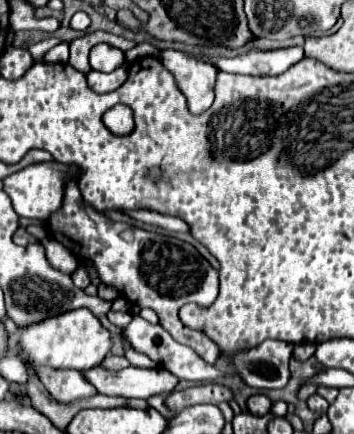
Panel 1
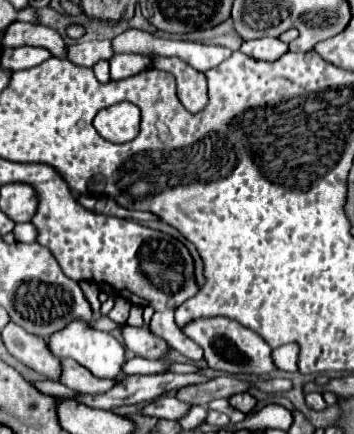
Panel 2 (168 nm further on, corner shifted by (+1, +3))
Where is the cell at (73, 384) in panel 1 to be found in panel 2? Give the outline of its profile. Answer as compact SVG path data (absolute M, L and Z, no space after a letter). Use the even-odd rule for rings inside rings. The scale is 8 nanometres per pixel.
M9 322L3 330L3 344L5 348L23 364L27 364L29 368L37 370L39 374L51 378L51 380L59 380L61 374L61 362L57 360L57 356L53 356L49 352L49 346L43 338L29 334L27 330L23 330L21 326L17 326L15 322Z

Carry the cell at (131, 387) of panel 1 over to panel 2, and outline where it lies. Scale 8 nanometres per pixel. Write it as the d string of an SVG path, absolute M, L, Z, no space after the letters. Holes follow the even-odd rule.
M61 360L61 382L81 394L103 394L115 384L115 380L103 380L93 376L75 360Z

